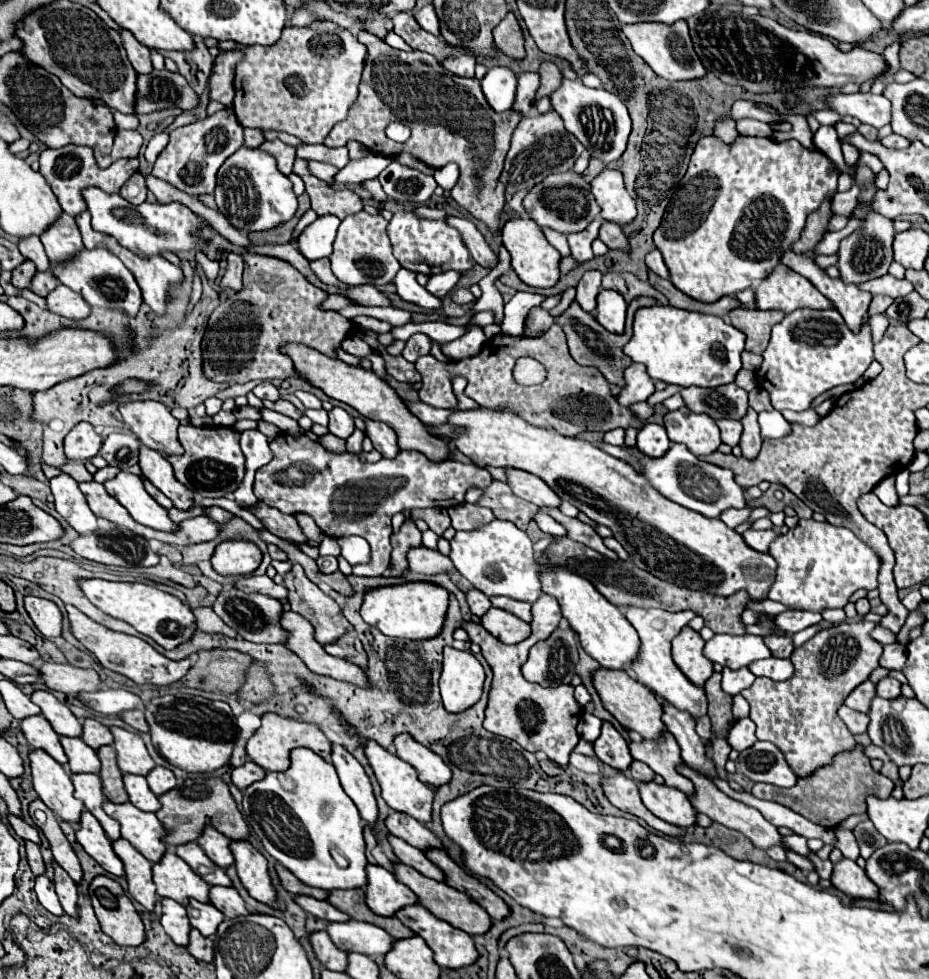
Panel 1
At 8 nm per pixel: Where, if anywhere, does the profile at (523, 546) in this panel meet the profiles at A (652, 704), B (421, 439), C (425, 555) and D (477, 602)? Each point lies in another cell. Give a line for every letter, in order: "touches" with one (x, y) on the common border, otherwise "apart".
A: apart
B: apart
C: touches (451, 561)
D: touches (481, 591)

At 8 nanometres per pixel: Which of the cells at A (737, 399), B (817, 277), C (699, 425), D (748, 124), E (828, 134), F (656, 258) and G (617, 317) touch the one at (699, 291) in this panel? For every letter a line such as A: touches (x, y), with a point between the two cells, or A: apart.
A: apart
B: touches (783, 255)
C: apart
D: touches (754, 135)
E: touches (828, 157)
F: touches (664, 262)
G: apart

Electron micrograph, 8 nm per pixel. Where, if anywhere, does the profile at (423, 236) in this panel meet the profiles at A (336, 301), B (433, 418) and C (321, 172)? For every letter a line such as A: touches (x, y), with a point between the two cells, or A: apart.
A: apart
B: apart
C: apart

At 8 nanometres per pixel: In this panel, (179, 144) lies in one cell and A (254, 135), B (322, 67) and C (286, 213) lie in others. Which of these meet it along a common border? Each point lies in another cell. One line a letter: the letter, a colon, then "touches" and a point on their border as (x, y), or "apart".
A: touches (242, 136)
B: touches (237, 119)
C: touches (223, 163)

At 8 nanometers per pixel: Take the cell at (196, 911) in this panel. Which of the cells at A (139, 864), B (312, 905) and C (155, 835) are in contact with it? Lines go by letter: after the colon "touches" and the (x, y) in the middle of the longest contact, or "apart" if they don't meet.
A: apart
B: apart
C: apart

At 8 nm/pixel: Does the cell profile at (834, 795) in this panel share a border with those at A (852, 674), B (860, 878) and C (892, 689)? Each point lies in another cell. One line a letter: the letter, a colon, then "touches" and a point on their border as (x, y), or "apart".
A: touches (829, 762)
B: apart
C: apart

